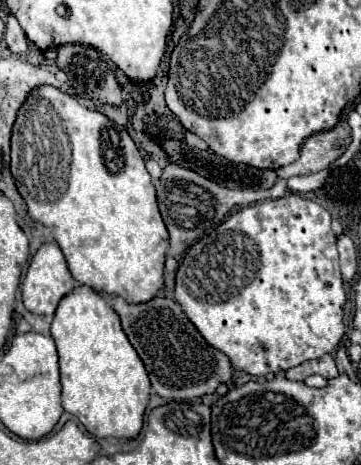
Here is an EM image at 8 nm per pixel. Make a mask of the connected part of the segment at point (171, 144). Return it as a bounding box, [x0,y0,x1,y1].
[159,139,277,189]

